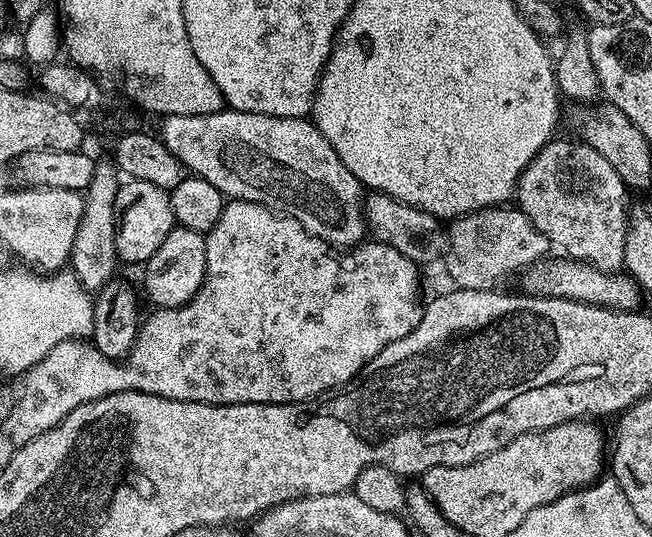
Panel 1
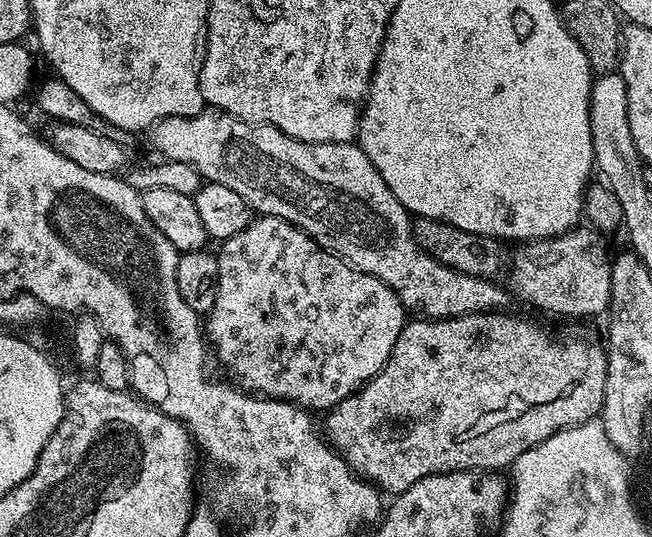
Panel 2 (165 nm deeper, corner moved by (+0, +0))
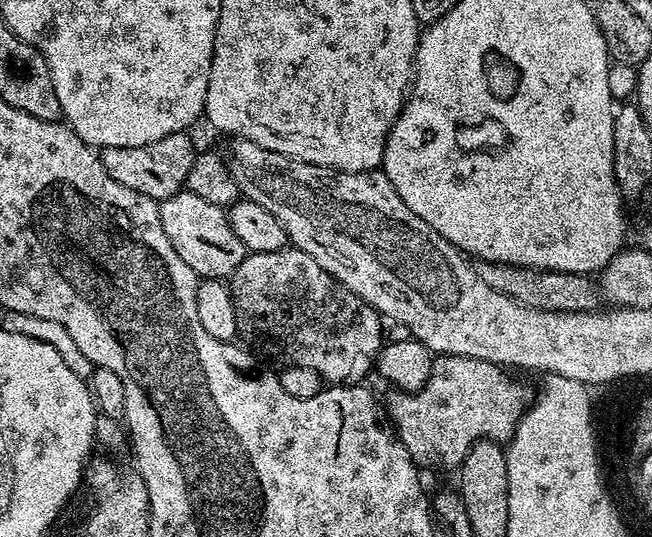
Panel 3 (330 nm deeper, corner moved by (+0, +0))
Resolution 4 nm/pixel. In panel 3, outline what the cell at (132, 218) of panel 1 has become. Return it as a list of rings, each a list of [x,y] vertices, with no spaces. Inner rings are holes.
[[[182,190],[170,198],[159,201],[162,222],[174,250],[200,278],[228,278],[243,262],[246,249],[231,229],[229,213],[221,205],[206,202],[198,194]]]

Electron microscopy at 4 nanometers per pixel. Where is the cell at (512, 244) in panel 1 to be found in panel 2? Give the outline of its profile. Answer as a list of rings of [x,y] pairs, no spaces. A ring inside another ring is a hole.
[[[577,226],[560,236],[521,243],[506,268],[511,295],[556,316],[603,317],[611,302],[611,263],[598,237],[595,231]]]

